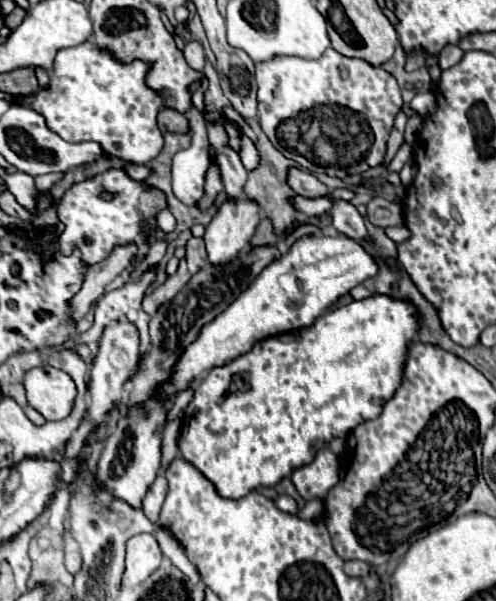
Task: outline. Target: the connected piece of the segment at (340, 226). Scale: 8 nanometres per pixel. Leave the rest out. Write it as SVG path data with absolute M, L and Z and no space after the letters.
M337 201L331 209L331 215L333 215L333 227L349 237L349 239L357 239L357 241L371 241L367 229L365 229L365 221L363 217L359 215L359 211L347 203L347 201Z

